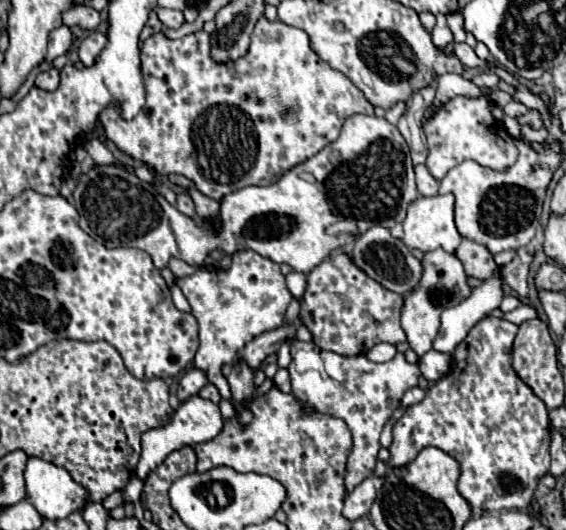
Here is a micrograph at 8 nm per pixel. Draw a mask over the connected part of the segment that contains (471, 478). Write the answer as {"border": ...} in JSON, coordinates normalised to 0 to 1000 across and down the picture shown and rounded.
{"border":[[[860,596],[843,615],[832,619],[825,638],[804,657],[800,675],[804,687],[790,709],[772,717],[751,743],[751,751],[723,766],[716,781],[701,792],[694,808],[694,838],[691,838],[691,864],[687,879],[719,879],[730,872],[737,853],[751,842],[772,842],[776,849],[790,853],[814,875],[811,898],[811,928],[814,936],[836,955],[857,966],[882,966],[882,962],[931,962],[949,909],[959,894],[970,891],[970,785],[966,770],[928,721],[906,698],[906,638],[913,634],[917,615],[892,608],[885,600]]]}

